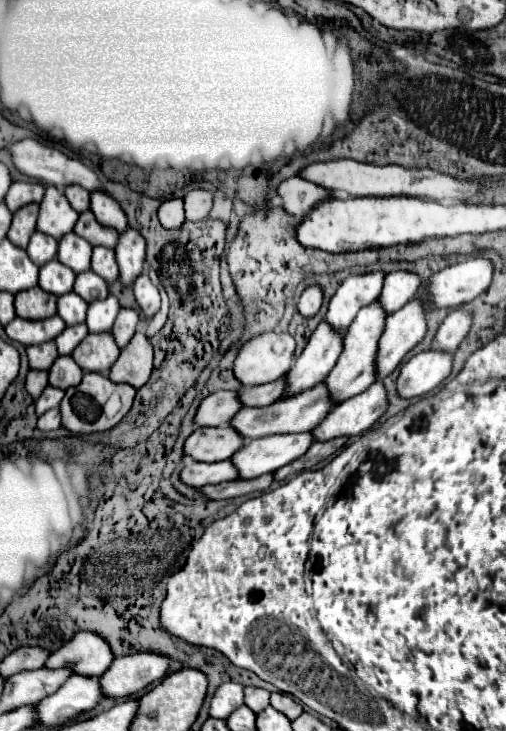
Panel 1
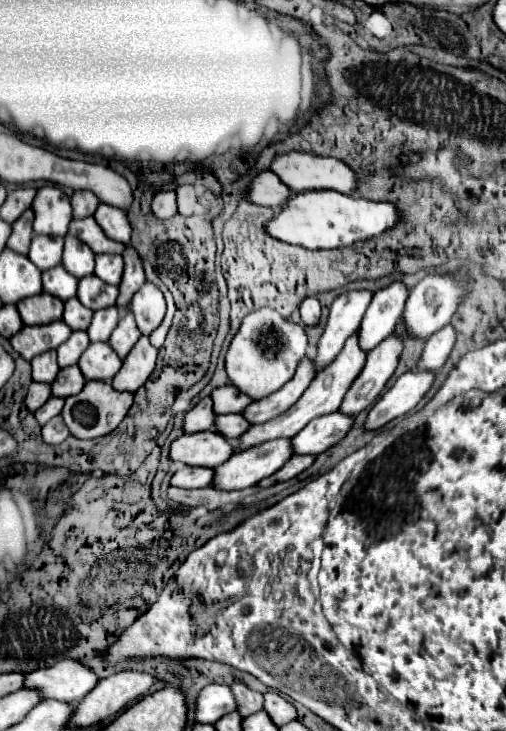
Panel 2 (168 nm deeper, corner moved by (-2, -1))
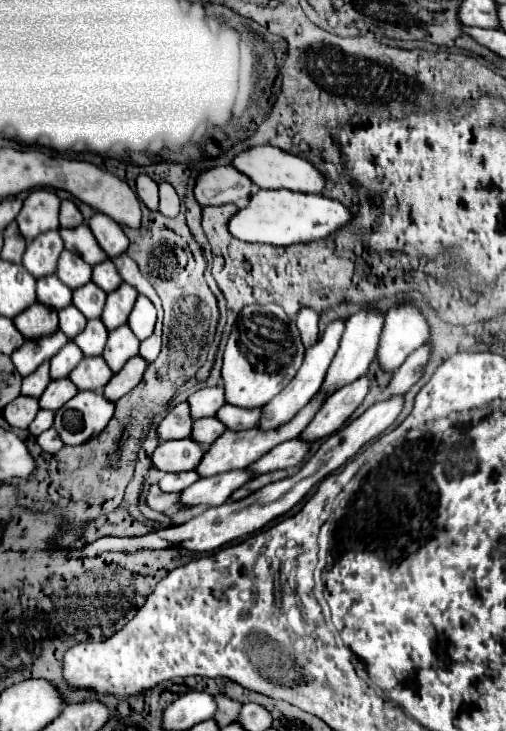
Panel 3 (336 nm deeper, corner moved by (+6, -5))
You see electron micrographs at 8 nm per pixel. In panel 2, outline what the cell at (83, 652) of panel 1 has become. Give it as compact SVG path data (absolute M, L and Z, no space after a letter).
M62 659L52 667L42 667L24 677L24 687L40 693L42 699L56 699L78 705L98 683L98 677L76 659Z

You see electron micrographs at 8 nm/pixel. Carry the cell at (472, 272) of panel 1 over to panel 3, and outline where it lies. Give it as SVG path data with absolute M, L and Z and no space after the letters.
M404 301L386 313L378 345L378 363L384 371L398 369L404 359L428 341L430 325L418 305Z

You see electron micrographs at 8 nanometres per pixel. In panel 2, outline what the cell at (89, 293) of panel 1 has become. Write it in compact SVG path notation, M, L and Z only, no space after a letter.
M88 275L78 281L78 295L82 305L86 305L92 311L112 307L118 297L118 287L104 283L96 275Z

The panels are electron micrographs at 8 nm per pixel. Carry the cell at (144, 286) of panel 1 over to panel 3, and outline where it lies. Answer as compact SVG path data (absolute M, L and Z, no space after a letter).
M138 295L134 309L130 313L128 325L134 331L134 335L144 341L146 337L152 335L154 331L154 323L156 323L156 307L152 305L152 301L146 295Z

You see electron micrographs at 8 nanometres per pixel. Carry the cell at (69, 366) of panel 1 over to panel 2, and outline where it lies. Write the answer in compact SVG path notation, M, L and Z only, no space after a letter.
M72 365L68 369L60 369L60 375L52 383L52 395L66 399L70 395L80 393L84 385L86 385L84 375L80 375L78 365Z

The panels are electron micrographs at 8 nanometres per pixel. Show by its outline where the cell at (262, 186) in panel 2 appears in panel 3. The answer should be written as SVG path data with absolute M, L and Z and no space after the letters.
M214 167L198 177L194 193L198 203L204 207L224 203L246 207L248 199L254 193L254 185L244 173L236 171L234 167Z

